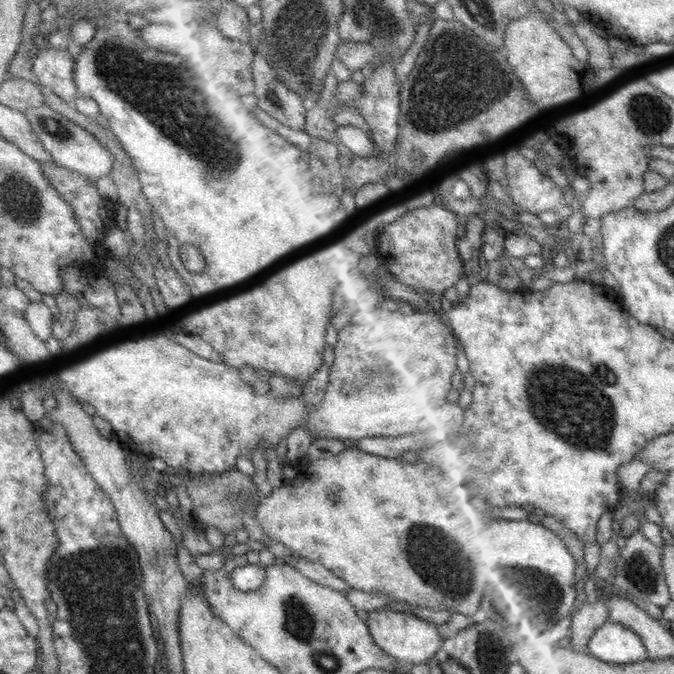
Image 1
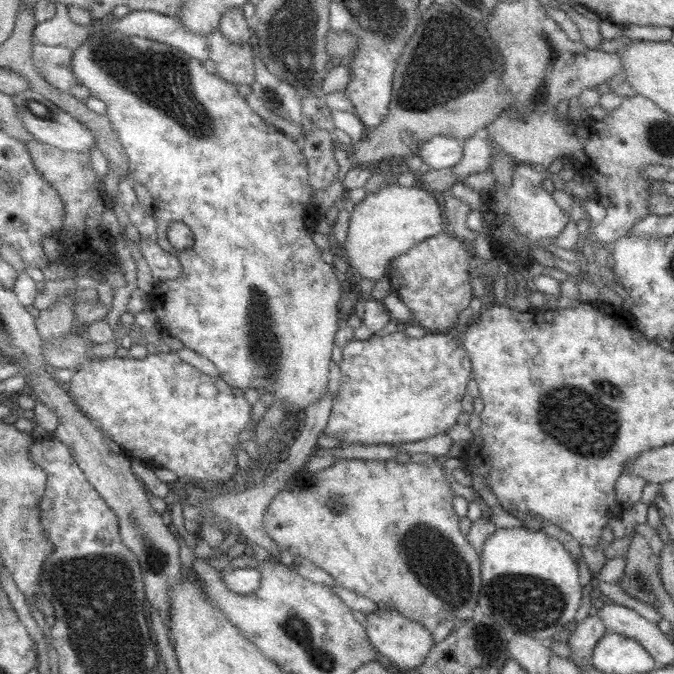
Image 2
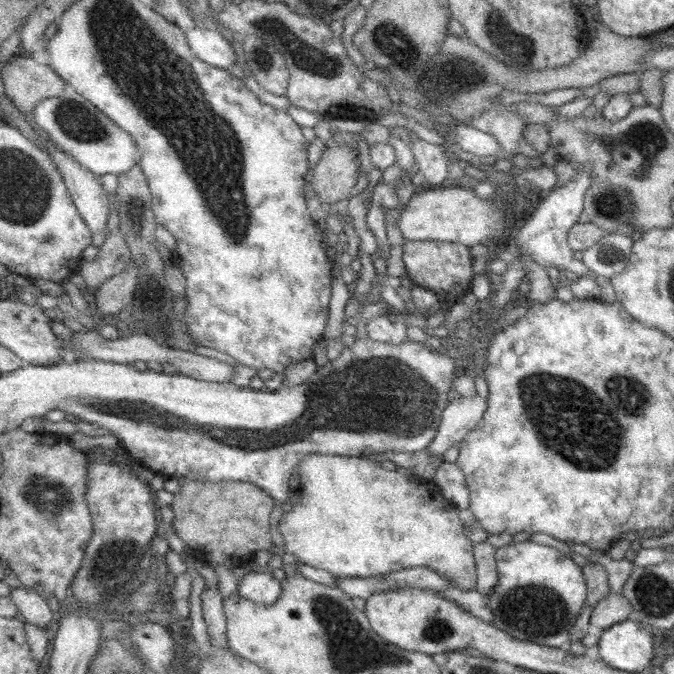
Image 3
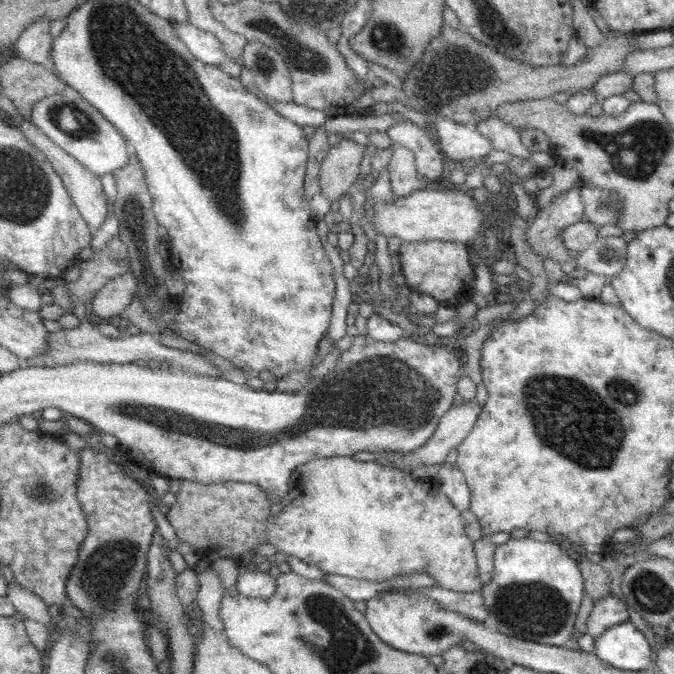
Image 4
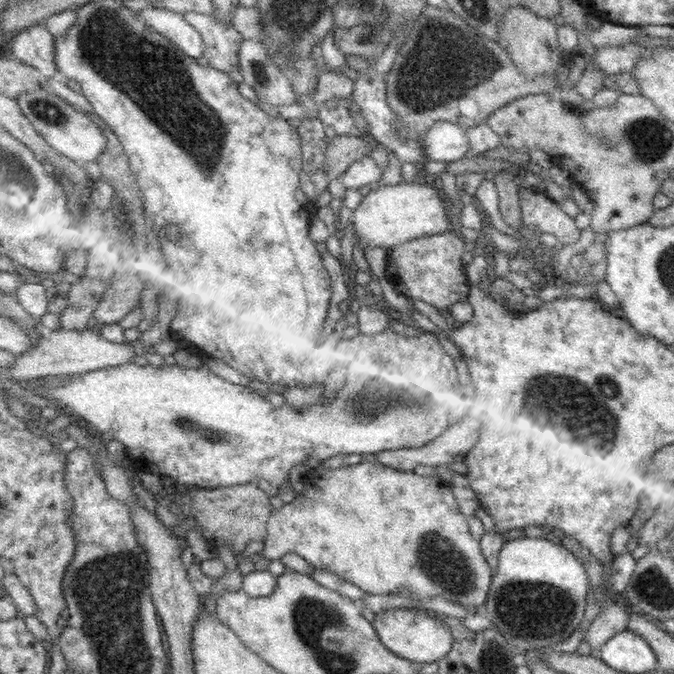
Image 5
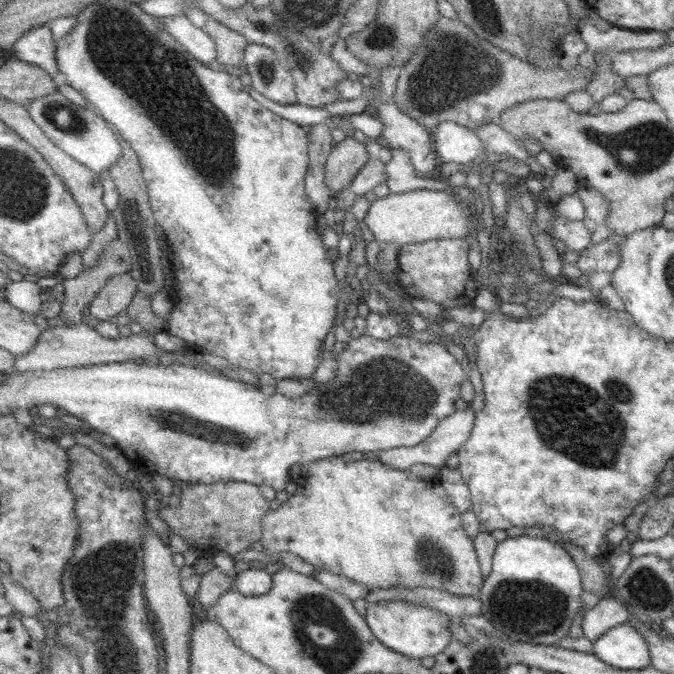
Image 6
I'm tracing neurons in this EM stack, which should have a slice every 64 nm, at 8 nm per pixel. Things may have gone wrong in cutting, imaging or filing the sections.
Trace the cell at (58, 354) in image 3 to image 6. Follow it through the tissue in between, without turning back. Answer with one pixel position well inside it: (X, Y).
(0, 323)

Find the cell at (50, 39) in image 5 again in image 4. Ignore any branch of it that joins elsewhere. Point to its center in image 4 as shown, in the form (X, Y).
(35, 45)

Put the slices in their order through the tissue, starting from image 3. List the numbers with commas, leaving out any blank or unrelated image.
3, 4, 6, 5, 1, 2

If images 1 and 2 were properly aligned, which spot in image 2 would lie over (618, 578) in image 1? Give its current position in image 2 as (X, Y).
(623, 587)

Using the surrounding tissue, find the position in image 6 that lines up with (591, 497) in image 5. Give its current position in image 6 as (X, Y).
(584, 494)

